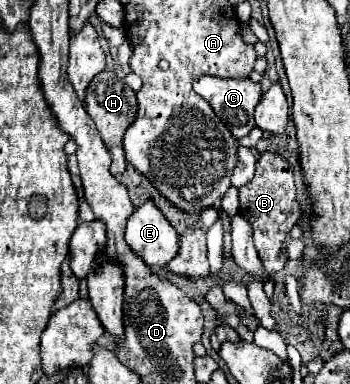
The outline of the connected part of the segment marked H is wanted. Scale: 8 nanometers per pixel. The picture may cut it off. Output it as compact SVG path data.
M116 68L112 70L104 70L100 72L88 86L86 90L86 112L90 114L90 118L94 120L106 148L112 154L112 174L120 176L126 170L126 158L124 158L124 150L122 150L122 136L126 132L126 128L134 122L134 116L138 112L138 102L136 102L136 94L134 90L122 80L122 72Z

